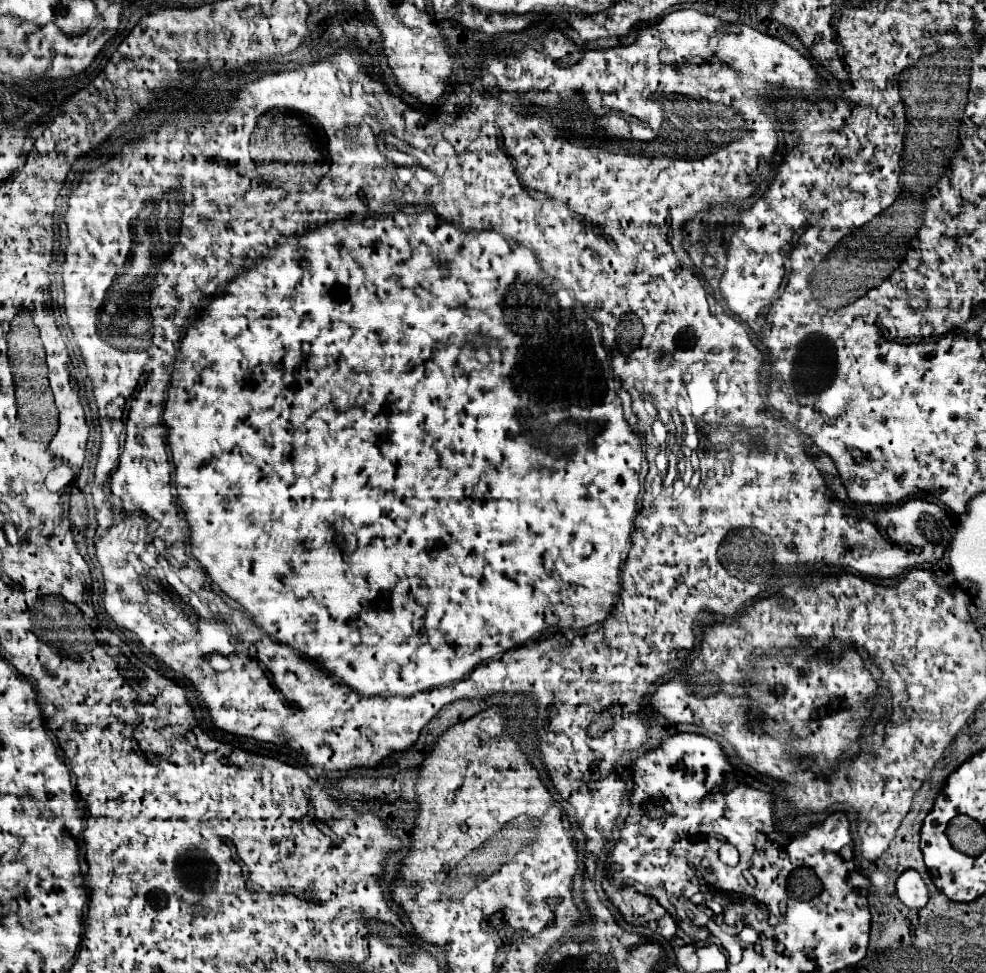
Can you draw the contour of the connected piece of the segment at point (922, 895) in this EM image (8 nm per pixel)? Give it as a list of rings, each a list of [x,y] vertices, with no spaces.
[[[908,869],[908,871],[904,871],[904,873],[898,877],[896,891],[898,891],[900,901],[902,901],[906,907],[920,909],[920,907],[924,907],[924,905],[928,903],[928,889],[926,889],[920,873],[914,871],[914,869]]]

